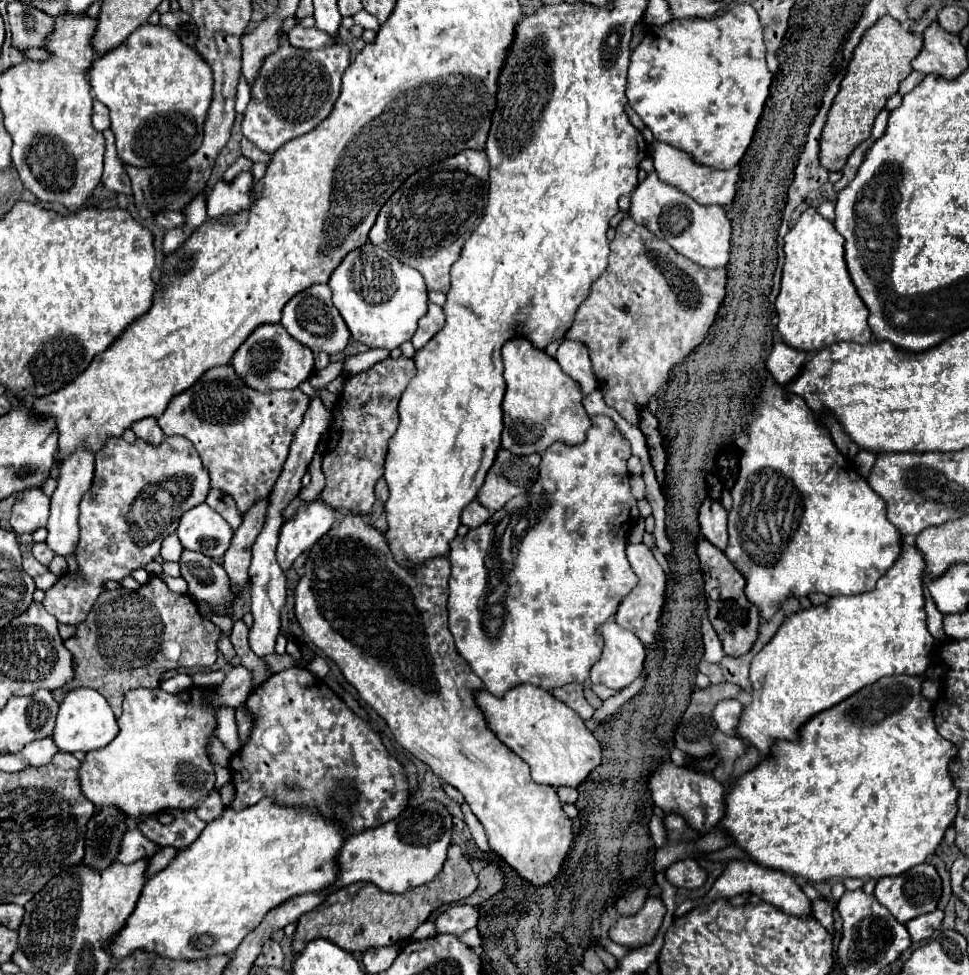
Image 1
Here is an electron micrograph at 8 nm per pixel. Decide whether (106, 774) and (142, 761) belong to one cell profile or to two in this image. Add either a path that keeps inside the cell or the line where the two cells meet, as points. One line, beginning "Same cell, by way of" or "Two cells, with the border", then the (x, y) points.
Same cell, by way of (123, 764)

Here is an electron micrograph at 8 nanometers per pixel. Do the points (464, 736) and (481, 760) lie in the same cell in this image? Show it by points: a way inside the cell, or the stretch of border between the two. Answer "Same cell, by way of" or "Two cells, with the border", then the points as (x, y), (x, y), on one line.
Same cell, by way of (473, 749)

